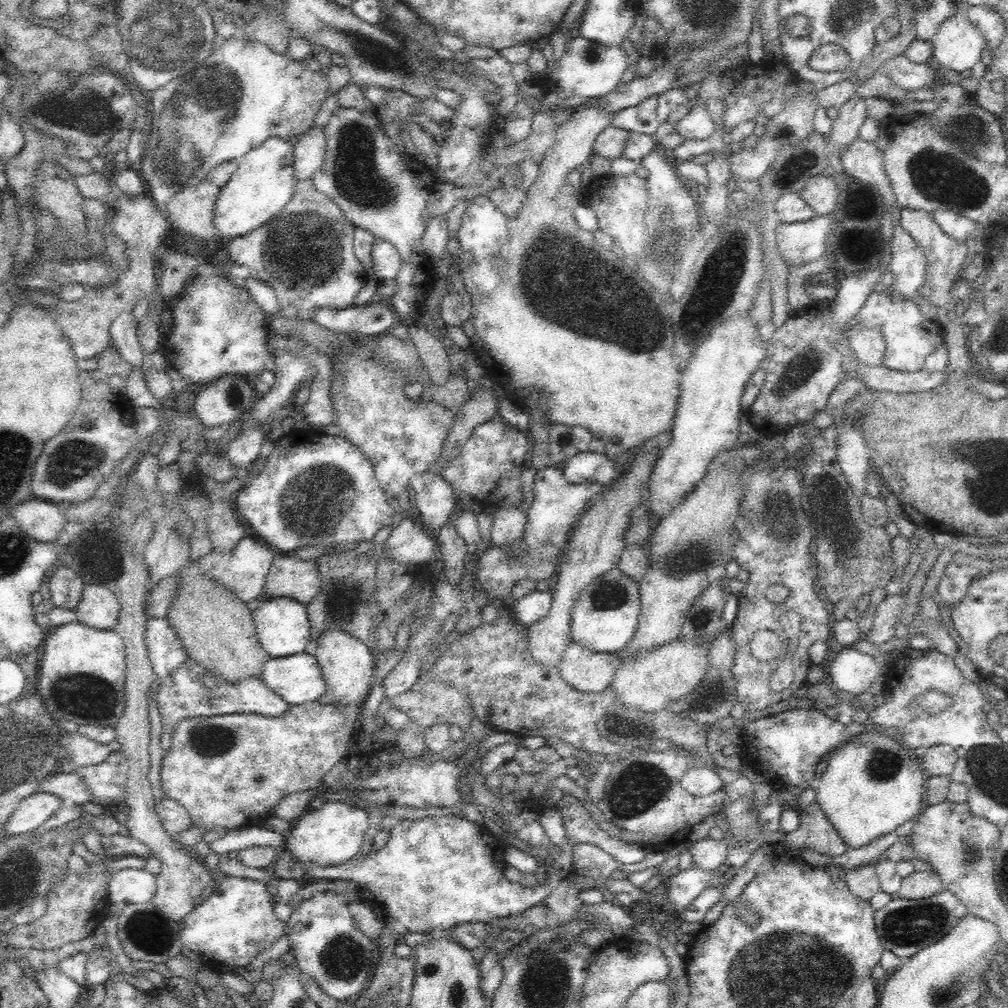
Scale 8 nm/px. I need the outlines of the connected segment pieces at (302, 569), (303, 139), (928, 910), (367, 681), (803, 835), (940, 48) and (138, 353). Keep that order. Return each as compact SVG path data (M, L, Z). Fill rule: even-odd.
M277 554L269 566L266 576L263 597L265 598L289 598L307 605L318 594L320 575L316 559L300 560L296 556L284 556Z
M309 128L302 136L292 141L293 145L293 175L298 180L313 178L314 173L320 170L325 157L326 137L322 128Z
M943 890L930 899L892 899L886 906L876 910L876 932L884 951L893 952L901 959L914 956L923 948L938 942L968 915L966 907L952 892Z
M328 630L318 636L316 640L317 658L322 676L325 680L325 693L330 698L330 704L334 706L363 706L371 692L373 684L376 655L373 650L363 641L355 636L342 632L341 630Z
M820 810L813 816L806 814L800 820L800 827L795 831L784 833L778 841L785 851L792 851L792 856L802 848L816 850L830 857L840 856L846 850L847 844L844 839Z
M955 1L957 7L955 13L947 16L940 24L936 31L936 36L933 38L933 57L934 65L952 69L954 72L960 72L972 69L976 62L980 62L982 50L986 48L986 37L982 35L982 29L972 24L970 19L966 19L966 10L969 5L966 3Z
M132 311L120 312L109 329L113 348L134 369L143 365L146 355L138 341L137 329L137 319Z

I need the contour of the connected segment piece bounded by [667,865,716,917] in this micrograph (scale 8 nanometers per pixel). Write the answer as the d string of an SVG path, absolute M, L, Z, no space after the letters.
M695 866L672 876L668 880L668 898L667 901L673 908L674 917L682 912L696 897L698 897L706 888L710 888L714 873L704 872Z

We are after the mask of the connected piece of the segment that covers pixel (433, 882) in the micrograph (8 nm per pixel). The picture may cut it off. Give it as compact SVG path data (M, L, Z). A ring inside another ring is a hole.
M463 814L447 816L437 815L423 820L401 819L397 825L390 830L388 842L386 842L382 848L371 850L365 855L360 853L358 857L354 857L342 864L338 864L338 866L316 866L316 868L310 868L310 870L308 870L308 877L318 878L320 881L326 882L334 882L335 880L356 882L359 887L358 901L364 903L368 908L371 908L372 912L378 918L381 918L385 924L389 924L391 928L395 930L395 933L399 934L401 937L403 937L404 934L408 934L408 932L430 932L439 930L443 933L449 928L465 922L484 922L486 924L491 924L492 918L496 916L504 918L518 915L521 912L527 911L528 908L532 908L535 904L542 902L544 897L548 897L550 895L550 892L553 890L553 886L548 885L547 883L537 883L534 887L524 888L524 886L521 886L516 882L509 882L503 874L508 865L503 857L503 854L504 845L501 842L501 838L490 833L489 825L480 825L470 822L470 820L467 820Z

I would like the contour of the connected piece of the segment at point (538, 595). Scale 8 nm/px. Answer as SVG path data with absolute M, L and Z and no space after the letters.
M534 590L534 592L523 596L520 600L516 600L511 612L518 622L528 628L548 614L551 604L551 590Z

